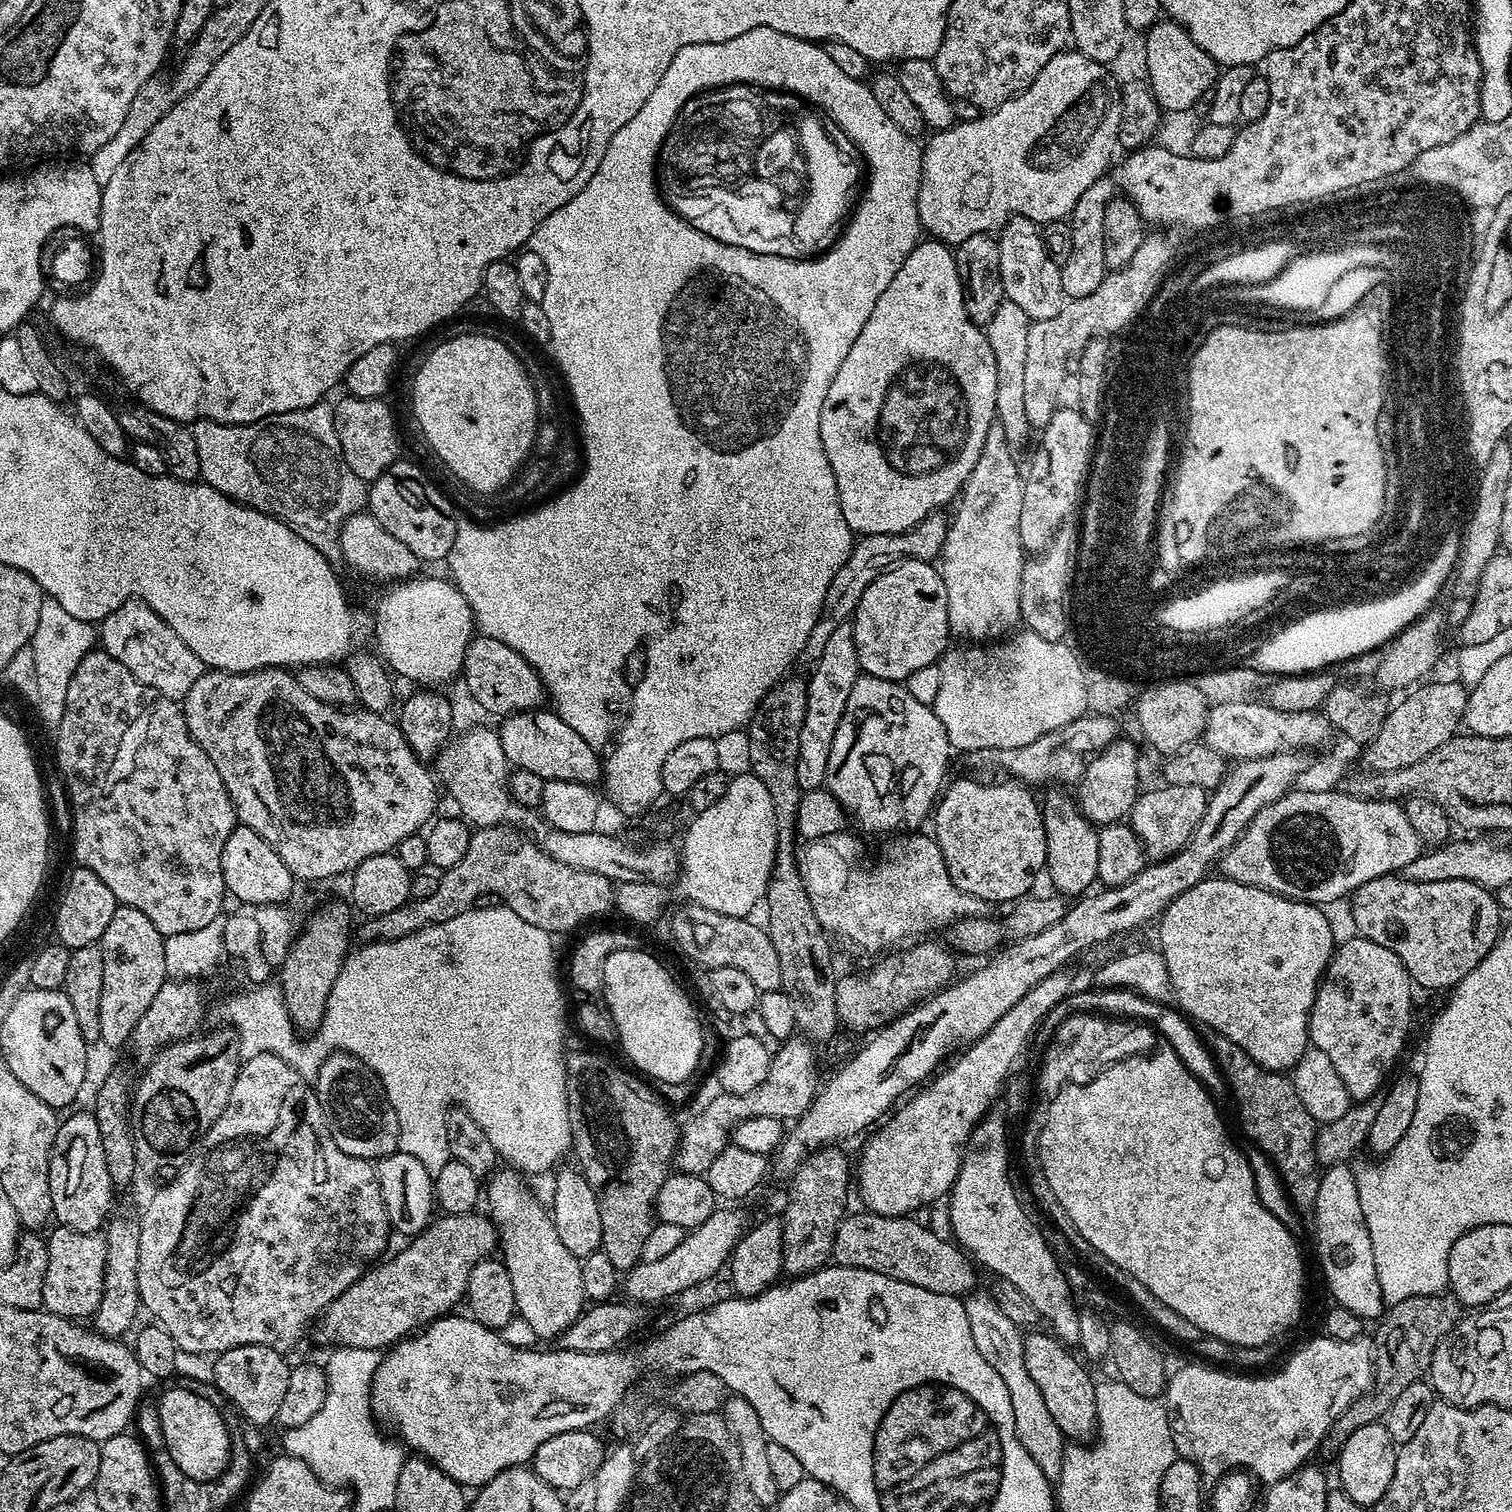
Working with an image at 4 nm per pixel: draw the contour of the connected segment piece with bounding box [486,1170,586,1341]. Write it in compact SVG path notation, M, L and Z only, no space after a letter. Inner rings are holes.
M496 1170L491 1173L486 1184L487 1211L497 1225L502 1226L498 1232L498 1252L510 1274L510 1282L514 1282L514 1302L519 1319L530 1322L534 1334L541 1340L555 1341L565 1330L578 1319L586 1308L586 1297L582 1290L582 1270L580 1260L558 1238L558 1230L552 1224L549 1209L544 1208L528 1193L523 1184L521 1173L515 1170Z

